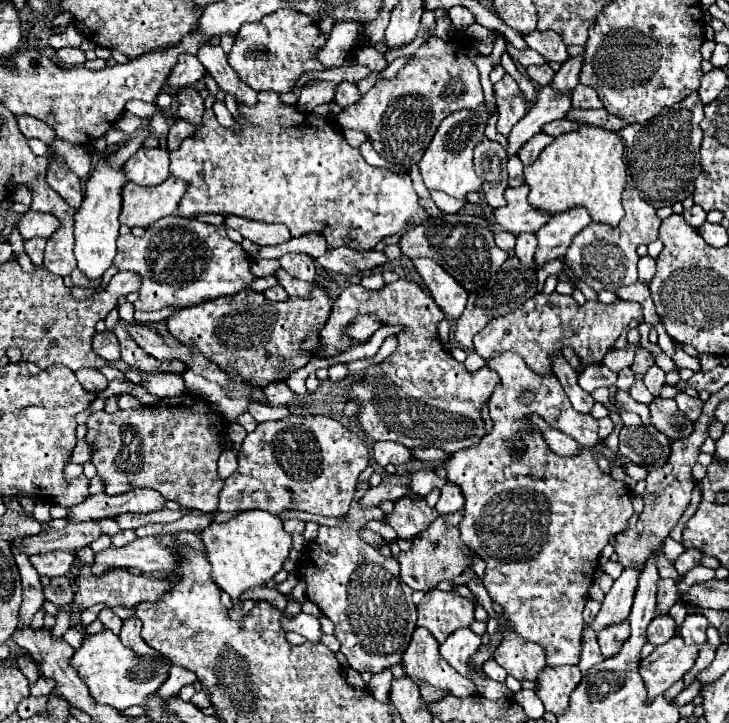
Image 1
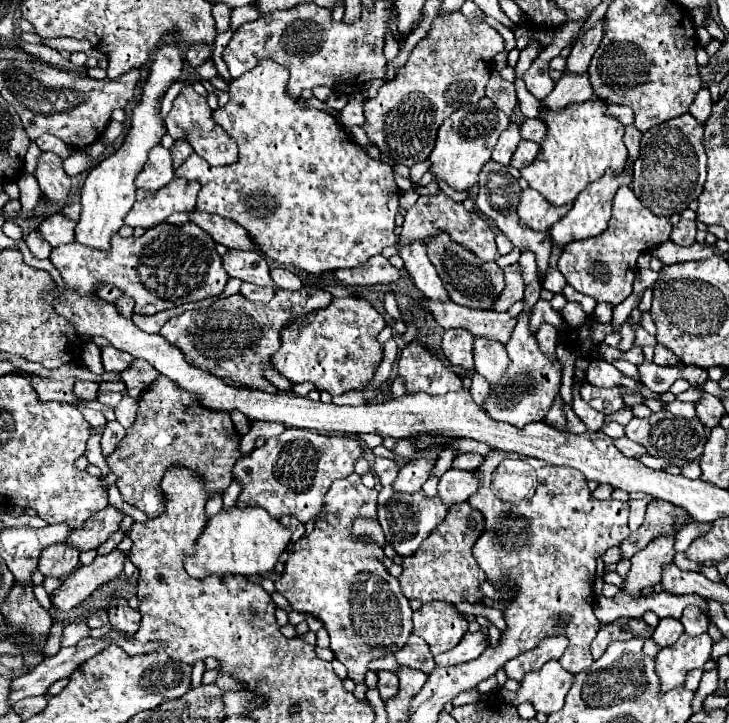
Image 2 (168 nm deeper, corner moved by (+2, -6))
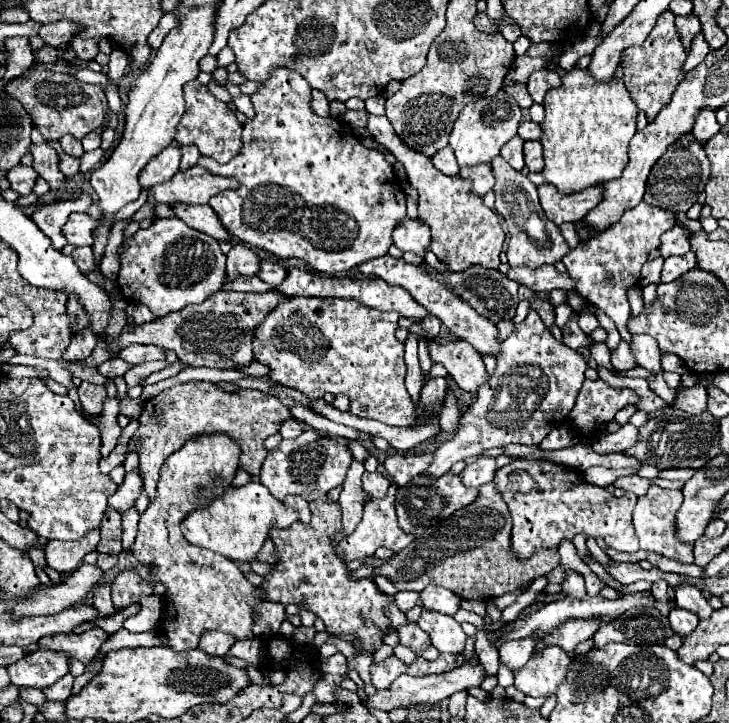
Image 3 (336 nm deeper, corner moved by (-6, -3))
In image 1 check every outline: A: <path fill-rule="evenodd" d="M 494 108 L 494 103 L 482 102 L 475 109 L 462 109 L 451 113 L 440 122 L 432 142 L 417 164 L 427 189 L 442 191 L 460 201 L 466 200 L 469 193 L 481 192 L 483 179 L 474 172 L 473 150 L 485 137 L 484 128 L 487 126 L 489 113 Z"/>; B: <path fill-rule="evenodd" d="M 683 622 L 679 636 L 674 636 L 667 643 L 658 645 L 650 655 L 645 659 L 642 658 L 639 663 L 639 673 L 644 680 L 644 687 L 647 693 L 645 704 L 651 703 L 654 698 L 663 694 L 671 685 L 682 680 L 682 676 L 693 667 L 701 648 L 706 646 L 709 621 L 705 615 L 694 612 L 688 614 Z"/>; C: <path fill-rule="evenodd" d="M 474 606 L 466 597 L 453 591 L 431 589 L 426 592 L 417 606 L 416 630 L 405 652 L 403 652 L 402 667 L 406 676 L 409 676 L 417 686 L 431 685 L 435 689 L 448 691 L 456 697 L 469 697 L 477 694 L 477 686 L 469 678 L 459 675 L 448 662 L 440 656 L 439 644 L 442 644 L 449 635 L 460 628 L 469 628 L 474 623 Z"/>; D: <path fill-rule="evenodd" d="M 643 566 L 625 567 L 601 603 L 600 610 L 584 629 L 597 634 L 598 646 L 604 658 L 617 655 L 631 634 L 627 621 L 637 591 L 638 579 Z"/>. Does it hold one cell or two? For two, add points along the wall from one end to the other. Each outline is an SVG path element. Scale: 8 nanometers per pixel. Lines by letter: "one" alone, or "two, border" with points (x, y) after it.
A: one
B: two, border (678, 636), (685, 643), (692, 643), (701, 647)
C: two, border (416, 626), (425, 628), (438, 644)
D: two, border (626, 621), (623, 620), (610, 624), (597, 634)

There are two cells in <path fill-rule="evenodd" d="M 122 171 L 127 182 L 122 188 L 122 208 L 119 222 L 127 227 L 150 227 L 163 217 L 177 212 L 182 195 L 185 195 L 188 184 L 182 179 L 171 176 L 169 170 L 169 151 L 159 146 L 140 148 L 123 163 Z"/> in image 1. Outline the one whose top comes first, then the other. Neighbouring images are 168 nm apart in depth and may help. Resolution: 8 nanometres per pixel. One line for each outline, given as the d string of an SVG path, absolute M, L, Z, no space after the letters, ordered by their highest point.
M159 146L140 148L123 163L121 168L127 182L141 186L159 185L171 176L169 151Z
M173 176L154 186L126 182L121 191L120 224L146 229L163 217L175 214L187 188L185 181Z

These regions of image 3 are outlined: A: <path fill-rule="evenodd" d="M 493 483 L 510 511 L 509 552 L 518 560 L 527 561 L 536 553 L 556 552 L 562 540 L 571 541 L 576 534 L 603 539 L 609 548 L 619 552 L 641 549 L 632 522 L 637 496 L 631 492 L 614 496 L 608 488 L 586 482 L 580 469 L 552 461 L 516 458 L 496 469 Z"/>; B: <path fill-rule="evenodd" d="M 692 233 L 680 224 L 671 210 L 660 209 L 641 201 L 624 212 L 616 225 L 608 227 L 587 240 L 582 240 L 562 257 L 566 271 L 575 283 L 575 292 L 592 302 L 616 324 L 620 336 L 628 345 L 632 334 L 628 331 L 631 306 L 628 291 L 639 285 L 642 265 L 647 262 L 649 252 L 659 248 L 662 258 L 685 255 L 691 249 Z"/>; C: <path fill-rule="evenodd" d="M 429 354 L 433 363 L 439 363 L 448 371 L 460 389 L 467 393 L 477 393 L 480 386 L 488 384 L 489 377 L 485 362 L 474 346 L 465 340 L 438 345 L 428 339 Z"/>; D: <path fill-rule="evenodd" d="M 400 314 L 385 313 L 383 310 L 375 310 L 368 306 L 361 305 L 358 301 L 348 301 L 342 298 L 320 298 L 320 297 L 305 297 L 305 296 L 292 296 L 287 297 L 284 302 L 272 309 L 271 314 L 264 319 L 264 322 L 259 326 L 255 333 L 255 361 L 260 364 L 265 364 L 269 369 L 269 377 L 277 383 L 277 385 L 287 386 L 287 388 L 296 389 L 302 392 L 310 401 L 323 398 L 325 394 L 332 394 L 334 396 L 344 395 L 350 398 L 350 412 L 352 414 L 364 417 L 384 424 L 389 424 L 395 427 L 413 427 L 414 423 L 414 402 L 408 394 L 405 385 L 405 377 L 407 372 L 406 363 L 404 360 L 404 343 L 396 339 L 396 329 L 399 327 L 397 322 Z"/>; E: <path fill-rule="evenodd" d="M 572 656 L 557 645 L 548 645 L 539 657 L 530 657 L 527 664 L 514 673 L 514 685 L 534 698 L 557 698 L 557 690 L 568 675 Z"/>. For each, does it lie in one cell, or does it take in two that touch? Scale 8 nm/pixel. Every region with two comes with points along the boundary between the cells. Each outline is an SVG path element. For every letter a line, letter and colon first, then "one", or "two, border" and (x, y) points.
A: one
B: two, border (679, 224), (668, 229), (660, 237), (659, 247)
C: one
D: one
E: one

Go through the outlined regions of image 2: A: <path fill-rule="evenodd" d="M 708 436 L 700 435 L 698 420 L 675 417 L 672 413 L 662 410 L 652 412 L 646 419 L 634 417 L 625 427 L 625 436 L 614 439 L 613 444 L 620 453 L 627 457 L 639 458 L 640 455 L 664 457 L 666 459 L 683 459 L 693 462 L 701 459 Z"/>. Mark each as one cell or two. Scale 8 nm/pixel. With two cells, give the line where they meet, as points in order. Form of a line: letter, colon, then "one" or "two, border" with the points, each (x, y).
A: two, border (625, 436), (627, 435), (632, 440), (641, 444), (647, 453)

